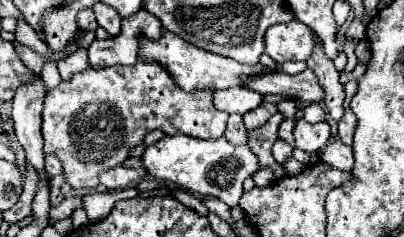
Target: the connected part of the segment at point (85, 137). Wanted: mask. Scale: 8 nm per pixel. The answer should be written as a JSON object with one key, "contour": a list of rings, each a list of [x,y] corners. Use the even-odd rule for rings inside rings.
{"contour":[[[138,61],[136,65],[114,65],[106,69],[86,69],[82,73],[74,73],[70,81],[62,81],[46,95],[42,117],[44,153],[54,153],[62,161],[66,183],[74,189],[96,187],[100,183],[98,173],[128,159],[130,149],[142,143],[144,135],[152,129],[162,129],[166,135],[182,133],[200,139],[214,139],[224,135],[228,121],[228,113],[214,109],[212,91],[186,93],[178,89],[174,81],[170,81],[170,73],[166,73],[162,65],[146,65],[146,61]]]}

